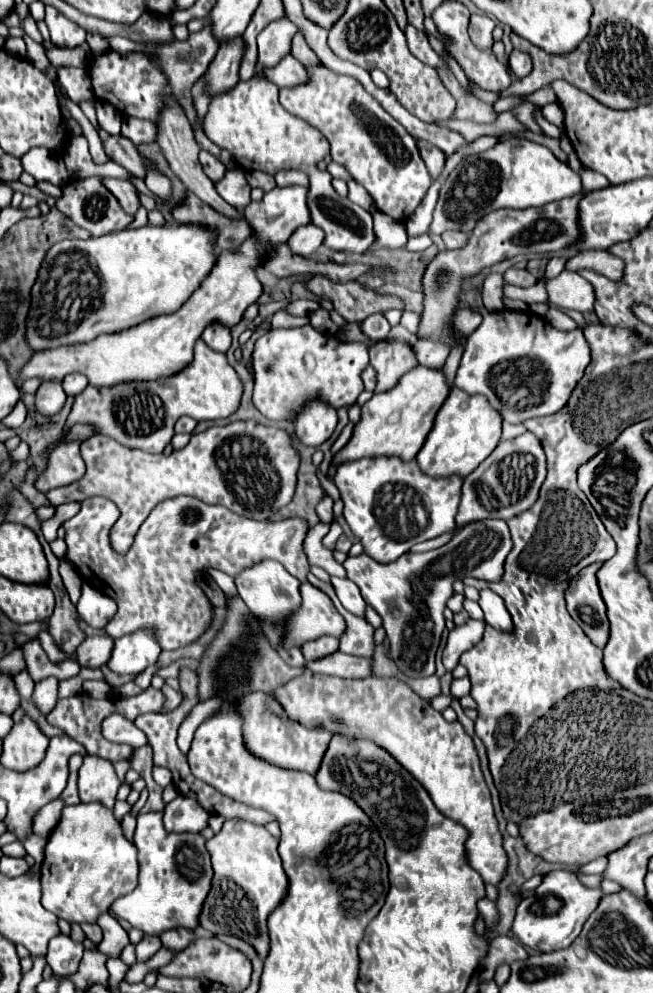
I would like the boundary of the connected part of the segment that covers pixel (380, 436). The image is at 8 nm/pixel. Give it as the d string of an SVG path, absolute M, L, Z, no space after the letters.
M417 366L417 370L409 370L385 394L375 394L363 408L361 408L361 422L355 426L353 438L349 444L339 452L333 462L349 462L355 458L375 458L375 456L399 456L403 460L413 460L417 450L421 450L421 442L425 442L425 434L433 428L433 418L441 408L441 402L449 396L451 386L443 370Z

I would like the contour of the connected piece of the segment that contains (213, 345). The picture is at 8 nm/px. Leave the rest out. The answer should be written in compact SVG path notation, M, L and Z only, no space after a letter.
M221 324L209 326L209 328L203 332L203 340L205 340L205 344L207 344L211 350L215 350L215 352L227 352L227 350L231 348L231 334L229 334L229 330L227 330L225 326L221 326Z

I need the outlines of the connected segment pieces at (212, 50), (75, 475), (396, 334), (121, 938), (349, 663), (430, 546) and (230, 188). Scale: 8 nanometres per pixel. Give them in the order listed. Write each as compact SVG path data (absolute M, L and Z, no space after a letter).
M209 22L205 23L201 32L191 34L189 40L185 40L185 42L175 42L175 44L163 46L163 48L161 48L161 46L151 48L149 44L143 46L143 44L131 42L131 40L127 40L127 38L113 38L113 36L107 38L107 42L109 42L111 50L117 50L117 52L121 52L121 54L127 54L127 52L133 52L133 50L141 50L141 52L153 54L153 56L159 60L159 66L163 68L163 72L169 76L171 86L173 86L173 94L181 100L187 118L191 120L191 124L197 124L197 122L195 122L195 120L197 120L195 108L193 108L193 104L191 104L191 86L193 86L193 82L195 82L197 78L201 78L201 76L205 74L205 68L209 68L209 62L215 58L215 54L217 54L217 50L219 49L219 43L213 37Z
M79 442L59 444L49 458L45 472L41 472L35 480L35 488L47 494L51 488L67 486L85 476L85 462L79 456Z
M397 324L397 326L393 326L393 328L391 328L391 332L389 332L387 340L391 340L391 342L409 342L409 346L415 346L415 342L417 342L419 338L417 338L415 334L407 332L401 324Z
M101 914L97 924L103 930L103 940L99 944L99 952L103 952L109 958L119 958L123 948L129 944L127 932L121 928L121 924L111 914Z
M335 652L329 658L309 662L307 668L311 672L337 676L337 678L367 678L367 676L371 676L371 662L369 660L349 656L343 652Z
M451 532L451 534L443 534L443 536L439 536L439 538L435 538L435 540L427 540L427 542L423 542L423 544L415 544L415 546L411 548L411 552L427 552L427 550L435 550L435 548L443 546L445 542L449 542L449 538L453 538L453 532Z
M241 168L227 172L219 182L215 182L215 190L227 204L237 210L243 210L251 202L251 186L247 184L245 172Z

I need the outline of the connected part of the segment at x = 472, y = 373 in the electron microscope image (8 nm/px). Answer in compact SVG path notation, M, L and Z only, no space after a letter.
M475 308L483 316L483 324L465 340L465 352L461 358L461 366L455 376L455 386L465 390L467 394L485 394L495 410L501 412L505 422L521 424L529 418L537 416L551 416L559 412L579 378L583 378L587 364L591 362L589 356L589 344L583 336L583 332L571 330L561 332L553 328L545 318L533 314L533 312L513 312L513 310L499 310L489 312L485 308Z

